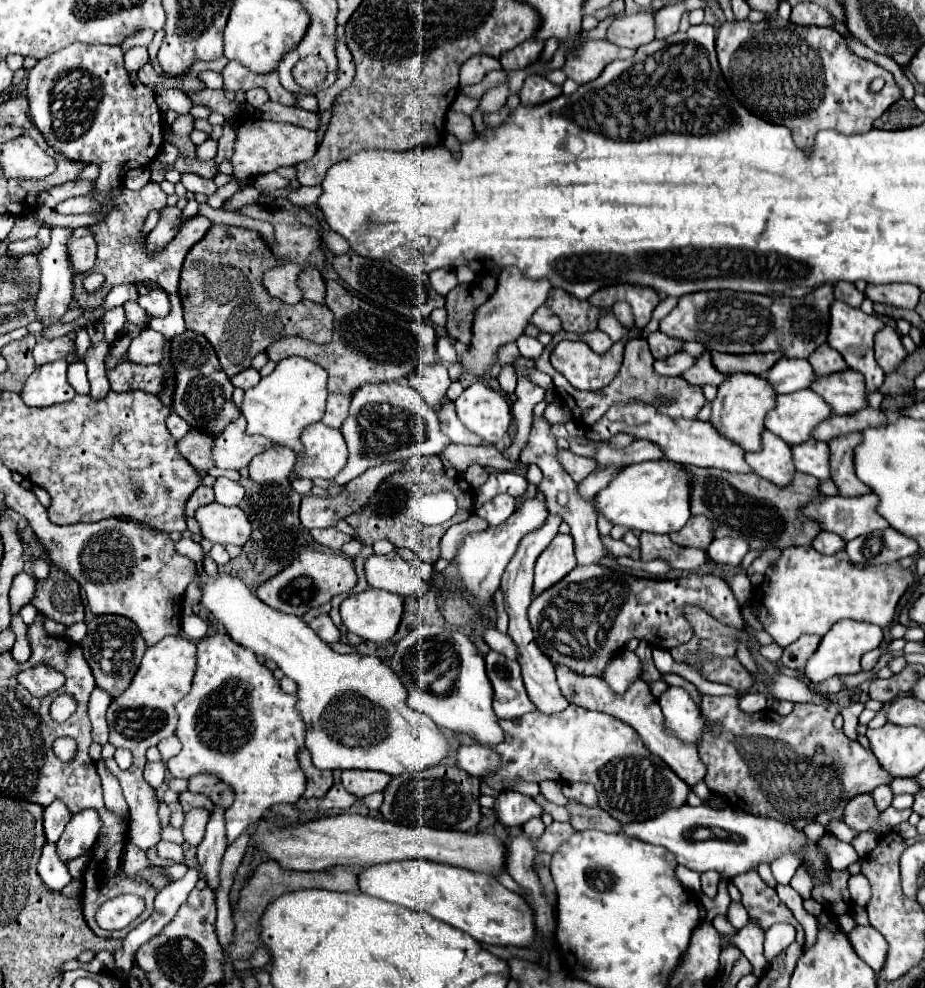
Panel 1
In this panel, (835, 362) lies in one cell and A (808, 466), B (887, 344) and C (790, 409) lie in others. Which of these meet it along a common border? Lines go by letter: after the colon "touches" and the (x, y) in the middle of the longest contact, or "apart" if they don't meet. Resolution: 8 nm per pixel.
A: apart
B: apart
C: apart

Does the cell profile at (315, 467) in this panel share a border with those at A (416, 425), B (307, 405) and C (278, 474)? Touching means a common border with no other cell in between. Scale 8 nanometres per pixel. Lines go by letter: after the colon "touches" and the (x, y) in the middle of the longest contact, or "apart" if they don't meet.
A: touches (345, 462)
B: touches (301, 432)
C: touches (293, 465)

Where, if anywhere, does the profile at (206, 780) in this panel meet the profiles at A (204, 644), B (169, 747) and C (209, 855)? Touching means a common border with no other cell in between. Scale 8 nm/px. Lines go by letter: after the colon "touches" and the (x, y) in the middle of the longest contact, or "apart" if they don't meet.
A: touches (221, 781)
B: apart
C: touches (219, 804)

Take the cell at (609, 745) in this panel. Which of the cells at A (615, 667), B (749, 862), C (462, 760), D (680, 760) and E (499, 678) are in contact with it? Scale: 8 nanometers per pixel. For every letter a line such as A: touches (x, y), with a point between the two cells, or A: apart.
A: apart
B: touches (655, 816)
C: touches (498, 759)
D: touches (639, 737)
E: touches (518, 717)

